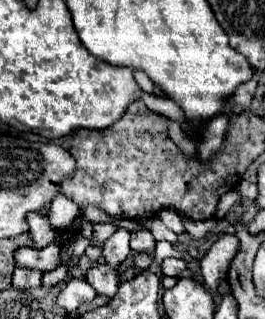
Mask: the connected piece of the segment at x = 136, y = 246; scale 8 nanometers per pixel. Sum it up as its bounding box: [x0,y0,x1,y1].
[130,229,156,253]

